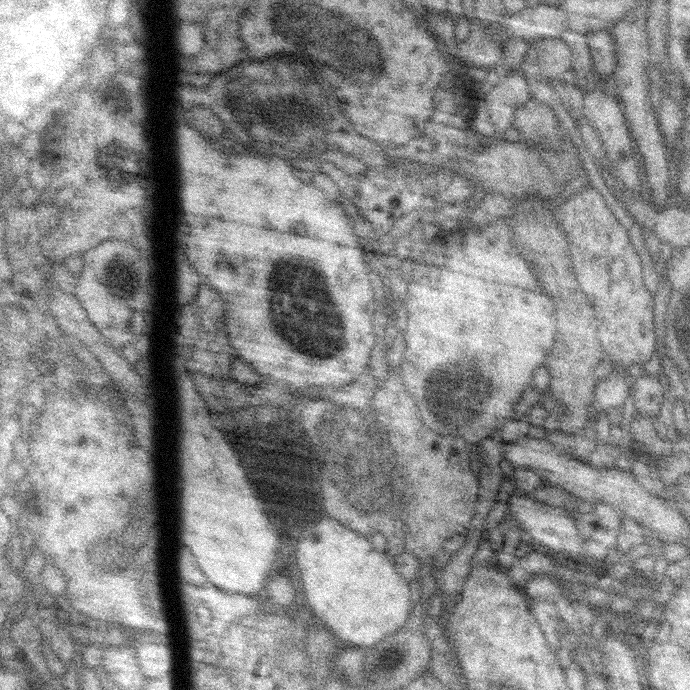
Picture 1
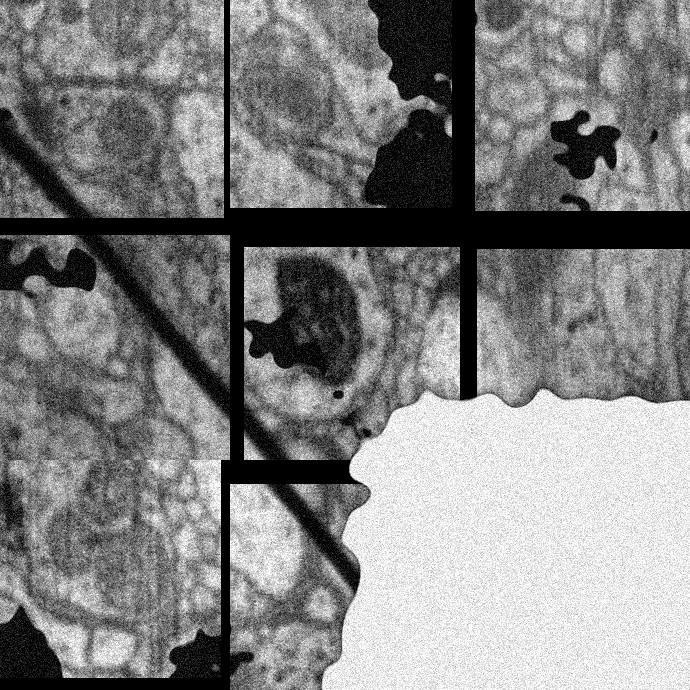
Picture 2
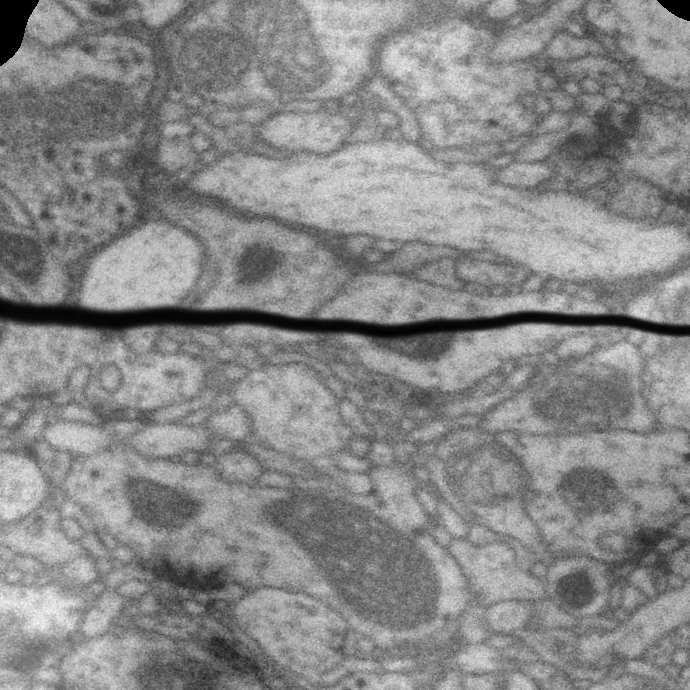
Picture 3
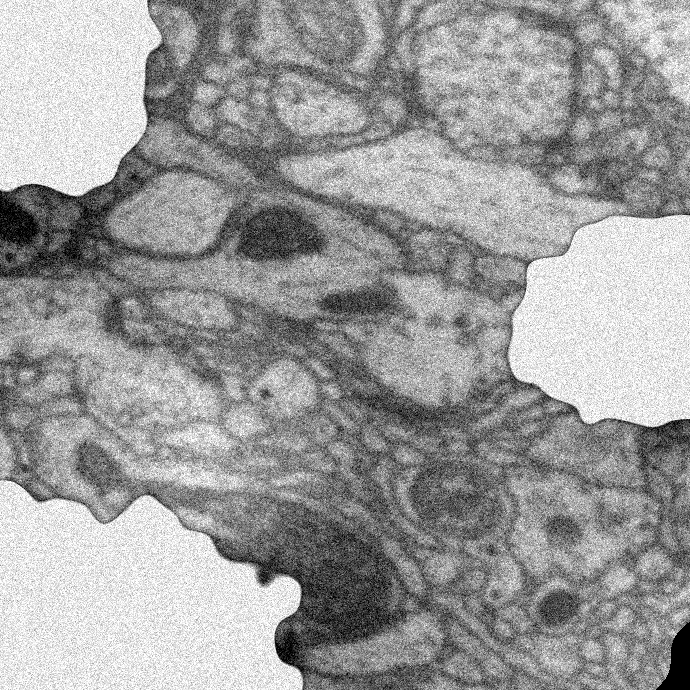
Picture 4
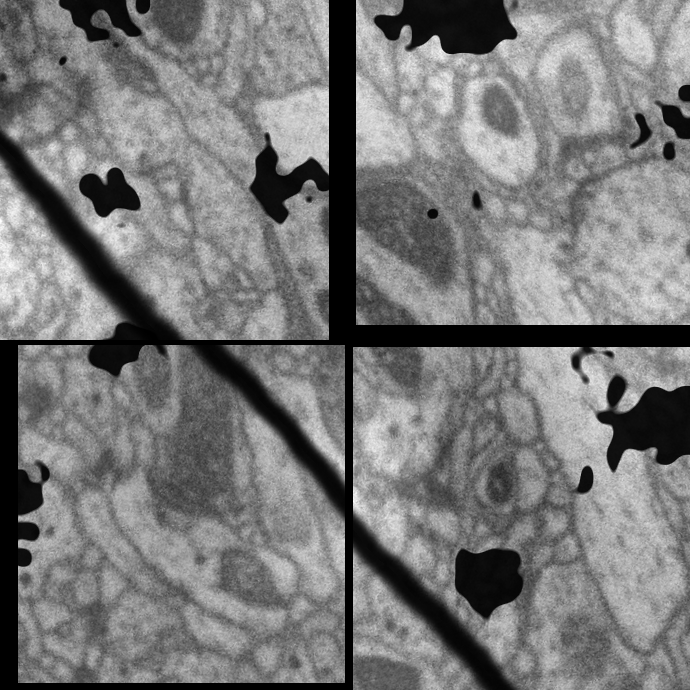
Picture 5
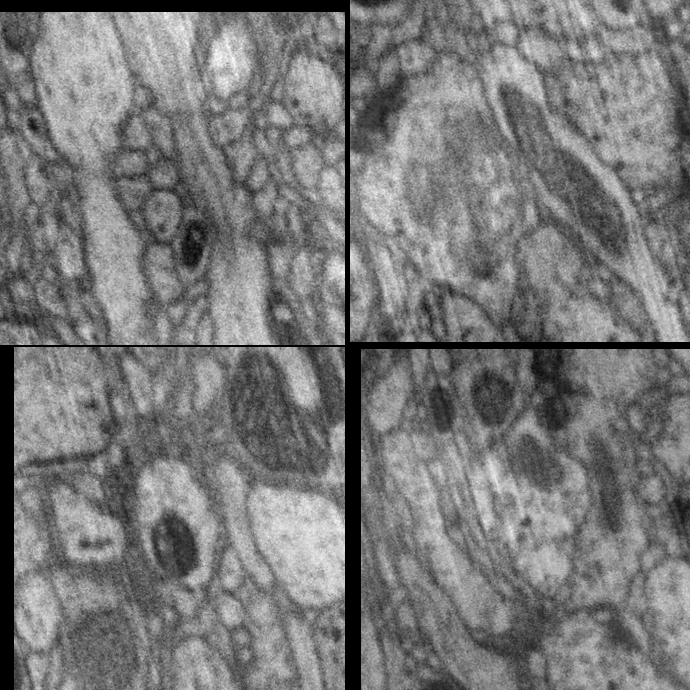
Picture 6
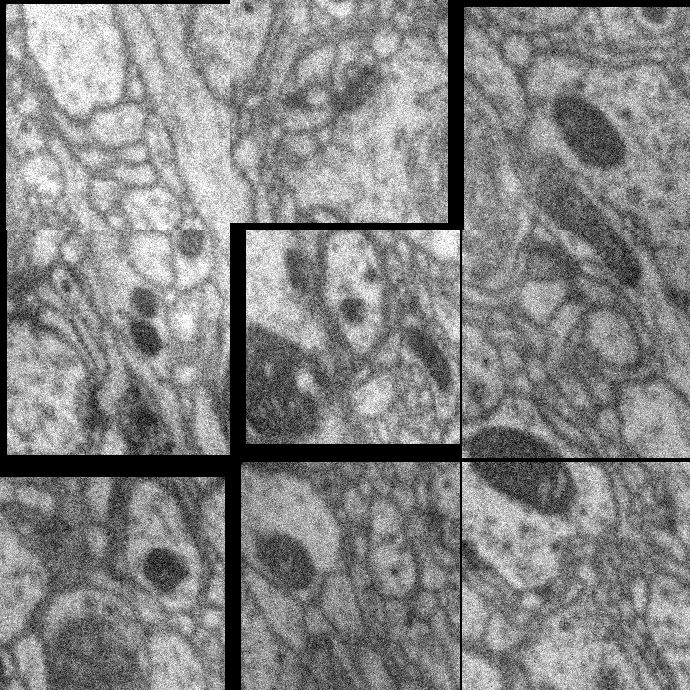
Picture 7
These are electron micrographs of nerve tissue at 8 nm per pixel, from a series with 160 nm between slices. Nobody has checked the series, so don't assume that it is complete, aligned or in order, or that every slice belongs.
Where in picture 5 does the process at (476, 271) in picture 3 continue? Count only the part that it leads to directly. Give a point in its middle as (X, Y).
(520, 417)

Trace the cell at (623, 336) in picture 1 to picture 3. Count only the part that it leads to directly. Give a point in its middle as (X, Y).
(301, 636)

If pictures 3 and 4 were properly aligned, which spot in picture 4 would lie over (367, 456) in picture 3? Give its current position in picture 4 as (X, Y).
(349, 471)

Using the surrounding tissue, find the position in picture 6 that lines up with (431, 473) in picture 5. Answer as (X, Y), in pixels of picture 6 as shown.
(270, 230)

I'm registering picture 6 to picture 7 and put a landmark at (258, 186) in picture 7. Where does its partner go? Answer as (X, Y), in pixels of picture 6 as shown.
(270, 206)

